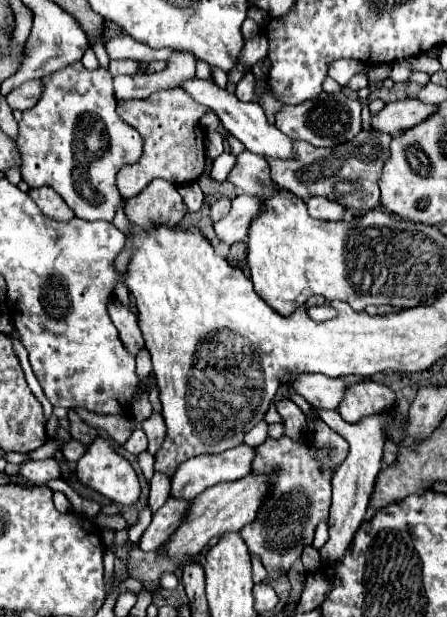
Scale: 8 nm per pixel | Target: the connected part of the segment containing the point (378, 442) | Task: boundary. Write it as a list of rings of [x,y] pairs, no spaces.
[[[391,409],[387,413],[367,415],[357,423],[343,421],[337,411],[319,411],[319,415],[335,433],[339,433],[349,443],[349,455],[337,467],[337,471],[333,475],[333,505],[331,505],[331,513],[329,513],[329,541],[319,549],[323,559],[337,561],[337,557],[341,557],[345,553],[345,549],[351,545],[355,531],[361,527],[361,523],[365,519],[377,475],[381,471],[383,445],[387,441],[385,429],[387,429],[387,425],[391,425],[395,421],[397,413],[393,413],[393,409]]]

